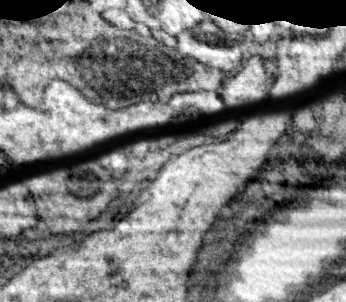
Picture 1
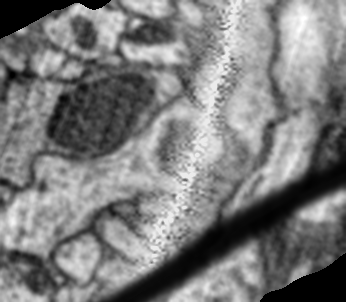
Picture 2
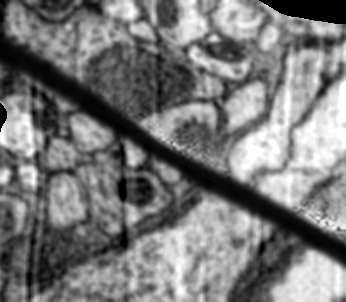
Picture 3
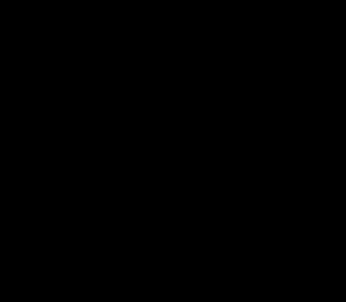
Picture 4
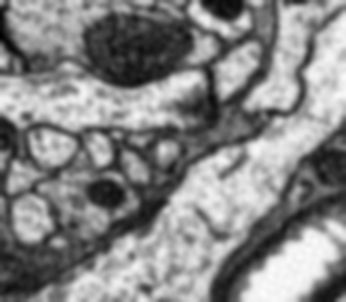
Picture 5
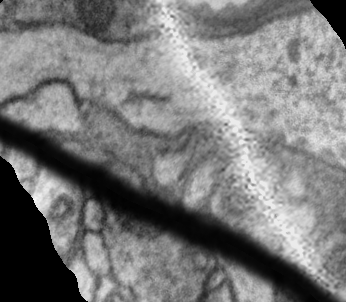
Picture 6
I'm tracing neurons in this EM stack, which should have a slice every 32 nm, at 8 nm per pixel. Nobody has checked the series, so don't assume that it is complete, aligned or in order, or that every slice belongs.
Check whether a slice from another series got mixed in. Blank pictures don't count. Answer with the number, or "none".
none

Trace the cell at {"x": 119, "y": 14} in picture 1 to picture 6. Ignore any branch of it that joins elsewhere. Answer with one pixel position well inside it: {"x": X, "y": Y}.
{"x": 93, "y": 214}

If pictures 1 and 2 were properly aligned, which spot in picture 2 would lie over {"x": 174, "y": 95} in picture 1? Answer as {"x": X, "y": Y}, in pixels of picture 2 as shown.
{"x": 150, "y": 117}

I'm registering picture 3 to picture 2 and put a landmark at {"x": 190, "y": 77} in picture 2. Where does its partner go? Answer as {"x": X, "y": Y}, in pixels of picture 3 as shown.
{"x": 233, "y": 88}

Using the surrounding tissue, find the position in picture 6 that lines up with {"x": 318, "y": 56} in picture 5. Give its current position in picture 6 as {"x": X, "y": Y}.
{"x": 7, "y": 91}

